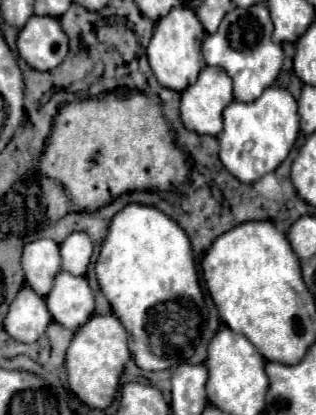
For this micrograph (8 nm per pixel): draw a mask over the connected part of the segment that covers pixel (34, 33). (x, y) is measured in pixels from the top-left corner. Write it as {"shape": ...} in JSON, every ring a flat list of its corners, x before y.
{"shape":[[33,16,19,30,17,48,19,56,33,70,45,72,57,68,65,60,69,50,69,40,57,18]]}

